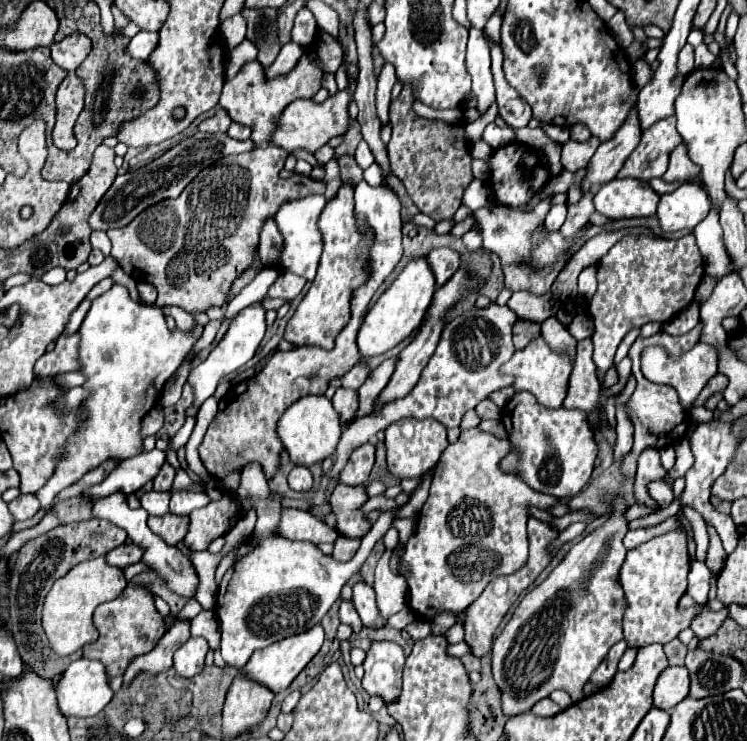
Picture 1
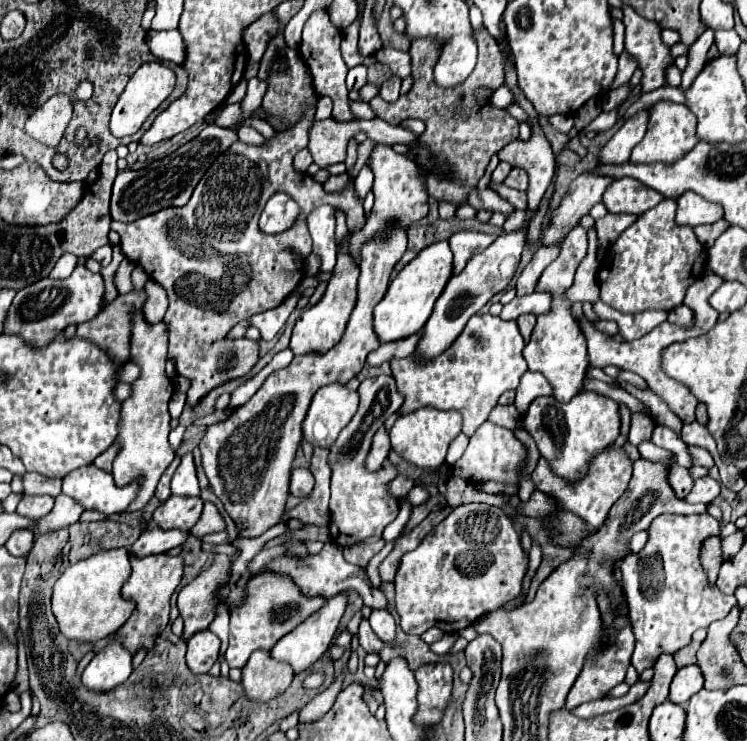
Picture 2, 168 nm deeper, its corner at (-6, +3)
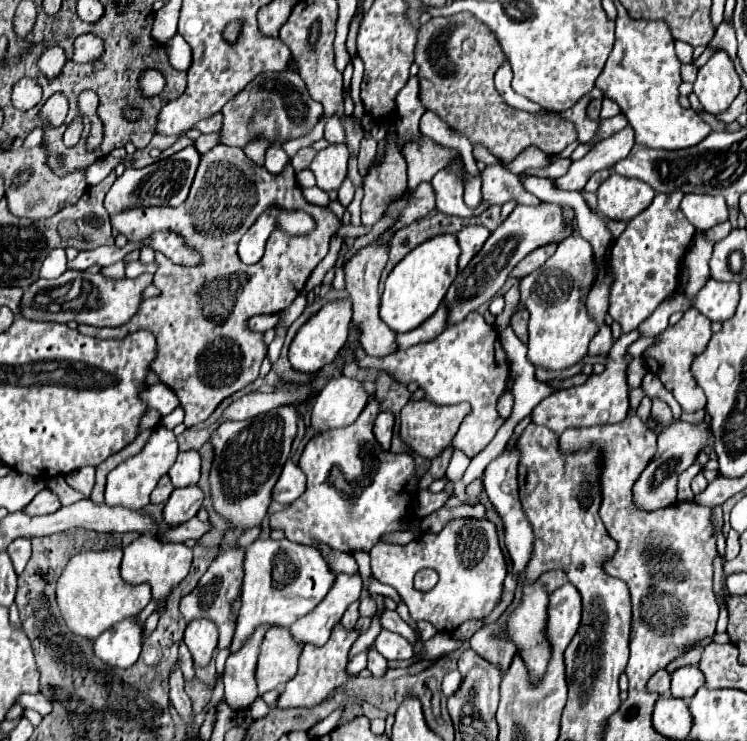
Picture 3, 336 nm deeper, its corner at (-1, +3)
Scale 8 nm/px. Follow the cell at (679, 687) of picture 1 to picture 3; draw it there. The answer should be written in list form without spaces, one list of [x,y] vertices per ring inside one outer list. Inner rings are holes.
[[[682,666],[672,674],[670,692],[674,698],[688,700],[696,694],[696,690],[704,684],[704,676],[698,666]]]

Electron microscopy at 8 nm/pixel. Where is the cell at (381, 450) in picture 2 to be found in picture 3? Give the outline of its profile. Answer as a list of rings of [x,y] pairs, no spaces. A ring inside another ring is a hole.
[[[380,412],[376,418],[376,424],[374,424],[374,436],[380,442],[382,450],[390,448],[392,430],[394,430],[394,416],[390,412]]]

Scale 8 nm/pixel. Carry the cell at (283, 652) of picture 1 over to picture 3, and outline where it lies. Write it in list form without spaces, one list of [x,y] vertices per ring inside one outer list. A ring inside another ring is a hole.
[[[338,574],[338,582],[334,582],[330,596],[326,596],[322,600],[322,604],[318,604],[318,608],[314,608],[314,612],[302,616],[288,628],[294,642],[300,646],[304,646],[304,644],[322,646],[328,640],[332,628],[340,622],[346,608],[358,600],[360,590],[362,590],[360,576]]]

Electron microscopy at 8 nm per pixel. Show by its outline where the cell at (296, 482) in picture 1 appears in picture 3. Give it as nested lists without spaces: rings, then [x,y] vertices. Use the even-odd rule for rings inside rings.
[[[286,462],[284,470],[278,478],[278,486],[274,486],[274,500],[280,504],[292,504],[296,498],[302,496],[302,492],[306,490],[306,476],[304,472],[294,464],[294,462]]]

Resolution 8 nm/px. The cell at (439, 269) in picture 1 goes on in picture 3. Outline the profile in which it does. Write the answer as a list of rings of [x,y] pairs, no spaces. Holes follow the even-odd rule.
[[[466,226],[462,228],[456,238],[458,238],[458,246],[462,250],[460,260],[458,260],[458,268],[466,268],[466,264],[472,260],[474,254],[478,254],[478,250],[484,246],[484,242],[488,240],[490,230],[484,226]]]

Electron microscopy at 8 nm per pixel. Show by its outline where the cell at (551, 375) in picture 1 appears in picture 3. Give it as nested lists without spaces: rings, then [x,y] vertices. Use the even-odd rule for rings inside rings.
[[[568,236],[546,264],[520,282],[520,298],[530,312],[528,358],[542,370],[564,370],[586,356],[586,348],[598,326],[588,318],[584,302],[592,284],[592,248],[582,236]]]

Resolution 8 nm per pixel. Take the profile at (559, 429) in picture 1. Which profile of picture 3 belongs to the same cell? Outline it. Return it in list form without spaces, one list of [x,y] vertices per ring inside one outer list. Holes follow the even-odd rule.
[[[632,330],[628,334],[620,334],[610,350],[610,362],[602,374],[592,374],[584,384],[572,386],[568,390],[558,392],[558,396],[548,396],[532,410],[530,418],[534,424],[546,426],[554,434],[562,434],[566,428],[590,428],[598,424],[616,424],[622,422],[628,414],[628,384],[626,384],[626,364],[624,354],[628,344],[638,340],[638,332]]]

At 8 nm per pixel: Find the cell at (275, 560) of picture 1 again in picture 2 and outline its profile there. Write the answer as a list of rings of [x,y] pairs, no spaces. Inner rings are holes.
[[[267,572],[267,574],[257,574],[249,580],[249,586],[247,586],[247,600],[243,606],[235,608],[231,612],[231,632],[229,632],[229,648],[227,648],[227,654],[225,654],[225,660],[229,664],[229,668],[243,668],[251,656],[251,652],[263,648],[263,650],[269,650],[271,646],[277,644],[279,638],[283,638],[287,632],[291,632],[295,626],[299,626],[307,616],[311,616],[315,610],[319,610],[323,606],[323,598],[317,596],[315,600],[313,598],[305,598],[299,588],[287,578],[287,576],[277,576],[275,572]]]

